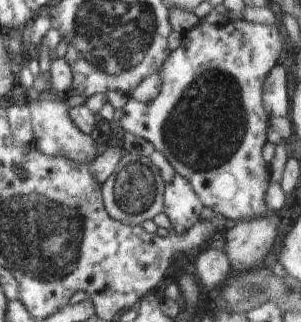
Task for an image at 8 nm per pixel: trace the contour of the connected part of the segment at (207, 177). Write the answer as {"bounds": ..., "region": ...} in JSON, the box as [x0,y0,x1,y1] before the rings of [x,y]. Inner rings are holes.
{"bounds":[119,16,285,221],"region":[[[237,16],[237,20],[231,21],[226,25],[215,25],[199,21],[196,26],[193,26],[193,29],[183,35],[182,44],[177,49],[170,51],[169,57],[163,62],[159,73],[162,79],[159,95],[147,103],[129,97],[122,108],[123,116],[119,119],[119,127],[125,132],[128,131],[131,135],[143,137],[151,145],[154,145],[155,149],[166,157],[173,169],[181,177],[189,181],[193,191],[203,202],[204,207],[212,209],[219,217],[239,221],[239,219],[251,219],[252,217],[261,217],[273,213],[264,204],[265,192],[270,185],[270,179],[266,168],[267,162],[262,156],[262,149],[268,141],[267,128],[269,127],[270,117],[265,111],[262,95],[265,78],[268,76],[270,69],[277,65],[279,55],[281,55],[281,48],[285,42],[279,28],[277,24],[251,23],[240,16]]]}

